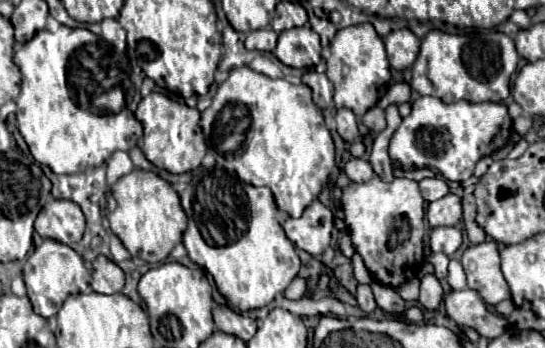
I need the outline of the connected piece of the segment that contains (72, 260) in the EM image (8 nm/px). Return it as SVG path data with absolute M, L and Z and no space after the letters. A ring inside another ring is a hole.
M45 240L41 246L35 248L35 252L27 258L27 262L23 266L23 276L25 276L27 296L33 304L33 310L43 318L55 316L69 294L79 294L79 292L91 290L89 288L91 274L85 268L83 258L73 248L69 248L61 242L55 242L55 240Z

